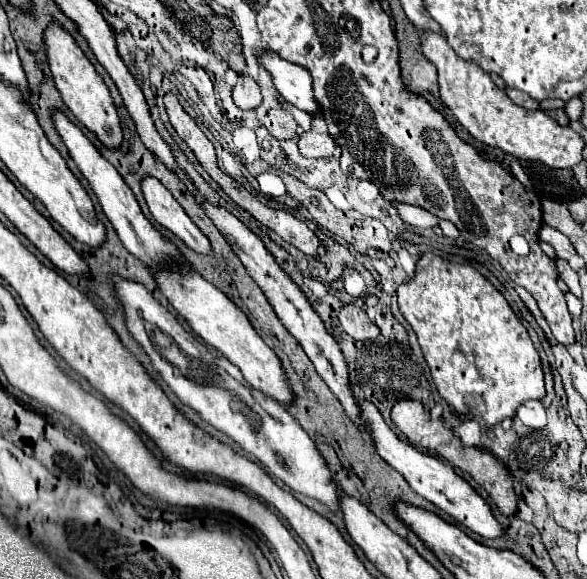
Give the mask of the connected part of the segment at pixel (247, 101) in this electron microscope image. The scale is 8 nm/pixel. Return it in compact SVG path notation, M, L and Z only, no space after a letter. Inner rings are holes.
M240 74L236 86L232 88L232 98L238 108L254 110L256 106L260 106L262 96L260 96L260 88L258 88L256 80L250 78L248 74Z

